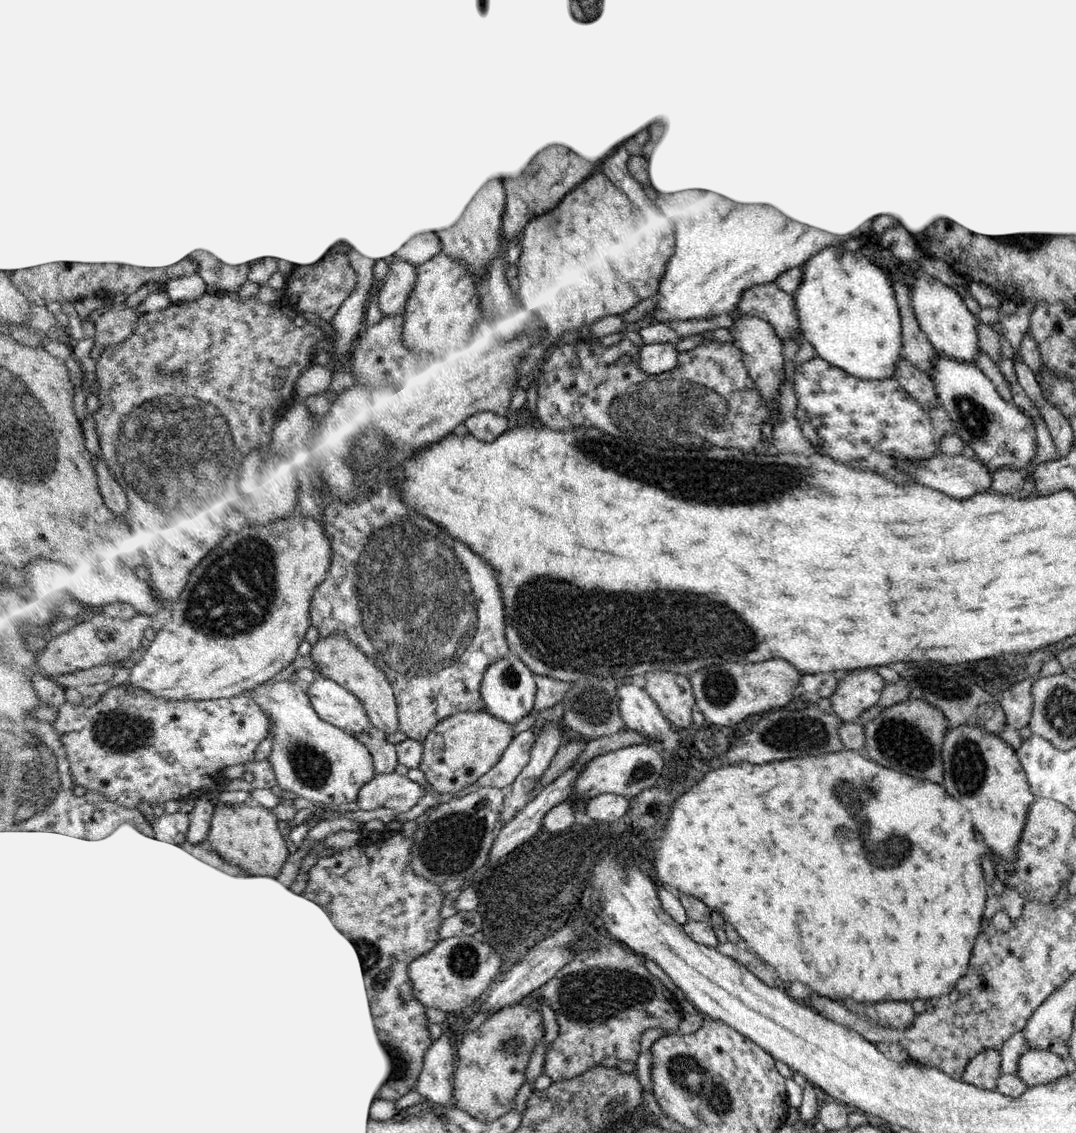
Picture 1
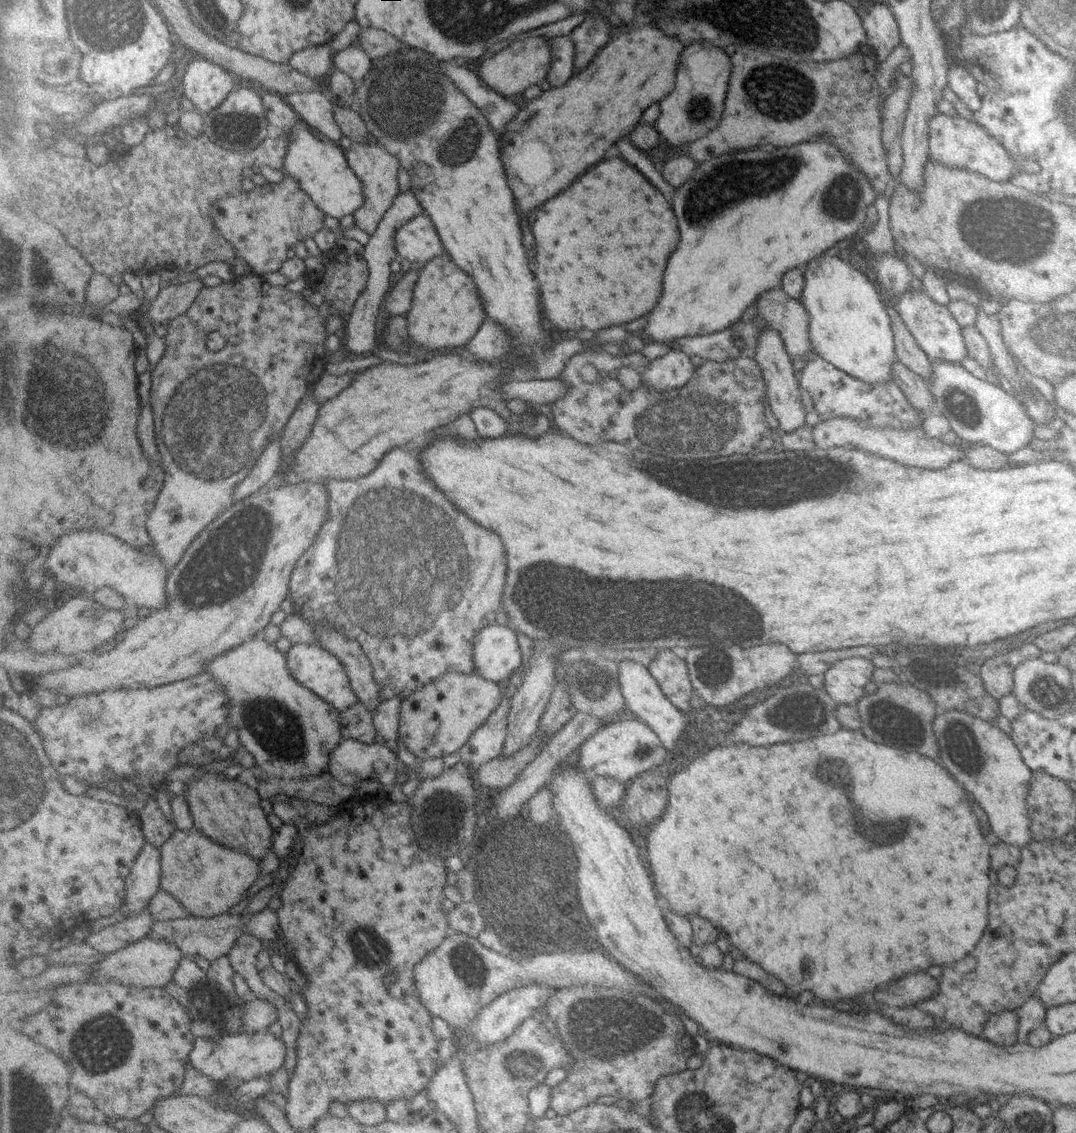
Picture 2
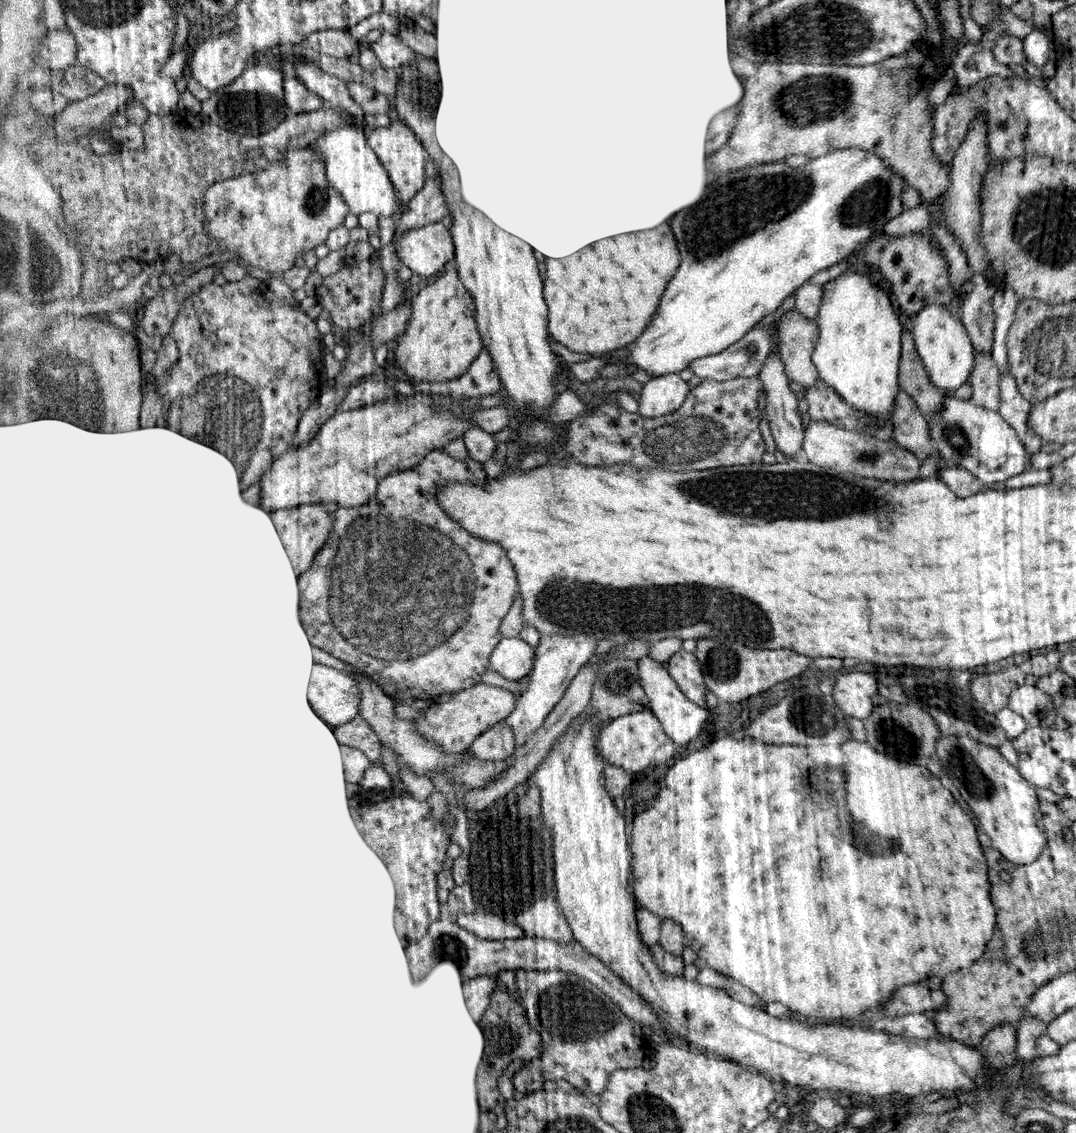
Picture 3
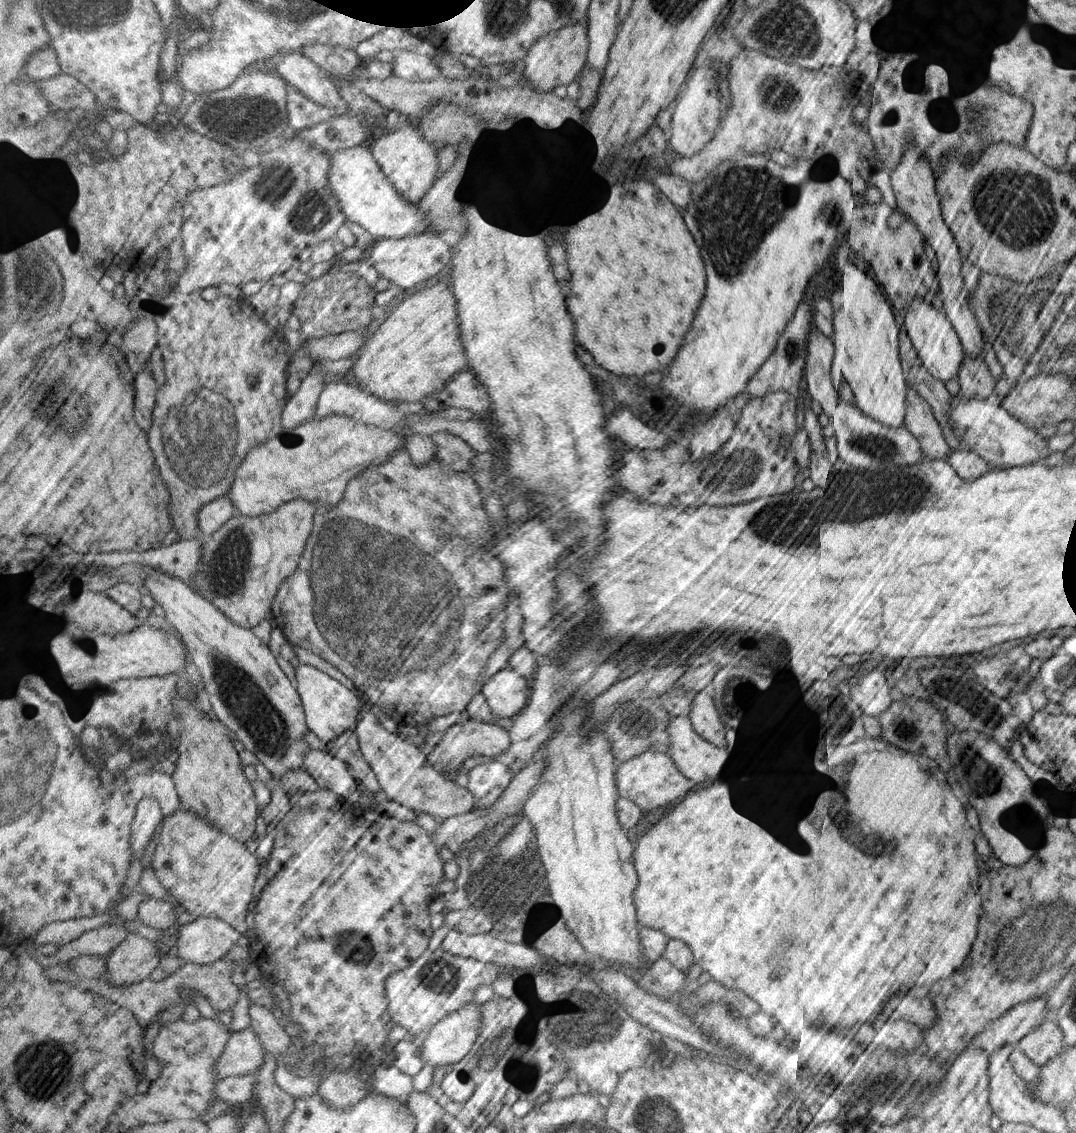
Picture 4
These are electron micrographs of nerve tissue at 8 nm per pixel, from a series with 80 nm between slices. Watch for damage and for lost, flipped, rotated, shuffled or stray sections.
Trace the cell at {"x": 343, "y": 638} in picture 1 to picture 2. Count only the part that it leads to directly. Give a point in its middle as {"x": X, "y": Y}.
{"x": 361, "y": 673}

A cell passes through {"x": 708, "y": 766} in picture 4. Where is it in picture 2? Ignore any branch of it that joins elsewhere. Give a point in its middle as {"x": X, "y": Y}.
{"x": 643, "y": 695}

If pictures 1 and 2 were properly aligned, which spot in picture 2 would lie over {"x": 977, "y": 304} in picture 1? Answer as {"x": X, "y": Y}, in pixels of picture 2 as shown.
{"x": 954, "y": 303}

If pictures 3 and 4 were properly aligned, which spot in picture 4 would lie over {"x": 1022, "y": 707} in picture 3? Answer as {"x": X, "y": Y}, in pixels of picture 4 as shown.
{"x": 1026, "y": 689}

